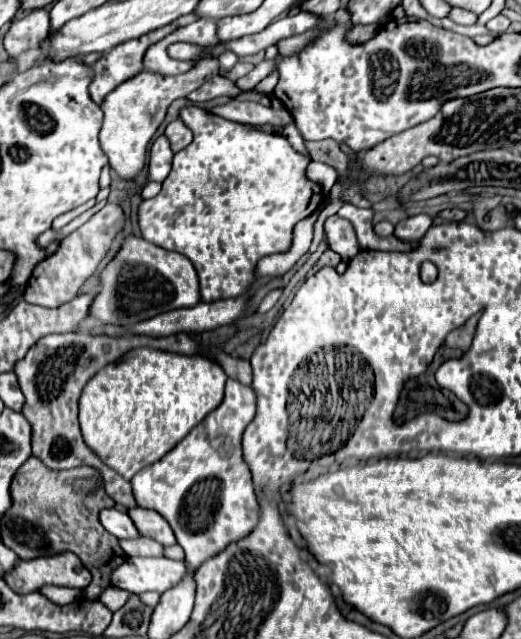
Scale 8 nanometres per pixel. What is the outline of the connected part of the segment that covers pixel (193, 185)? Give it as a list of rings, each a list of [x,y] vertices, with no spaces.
[[[200,106],[182,108],[178,118],[192,130],[194,140],[184,150],[174,154],[172,172],[162,182],[160,194],[140,204],[138,224],[142,238],[166,250],[180,252],[192,260],[200,278],[202,302],[236,298],[254,282],[254,266],[262,256],[290,248],[292,228],[320,208],[324,194],[318,184],[312,184],[304,176],[310,158],[298,154],[284,136],[262,136],[262,132],[246,130],[246,126],[216,116]]]

